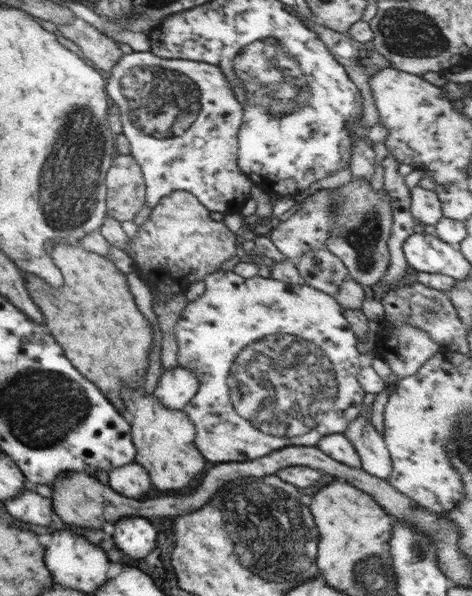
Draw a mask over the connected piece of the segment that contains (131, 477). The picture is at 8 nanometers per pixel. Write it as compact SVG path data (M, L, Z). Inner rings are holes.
M130 463L124 467L116 467L109 473L109 486L126 497L142 497L144 493L148 493L152 489L150 485L150 477L144 471L144 467Z

